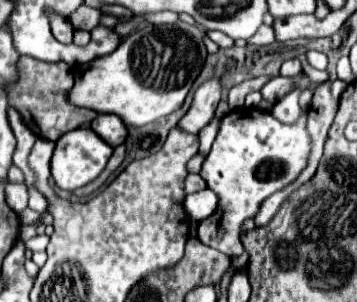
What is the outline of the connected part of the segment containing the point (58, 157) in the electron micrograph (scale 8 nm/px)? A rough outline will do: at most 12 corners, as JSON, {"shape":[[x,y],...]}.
{"shape":[[90,128],[56,142],[52,178],[82,188],[104,170],[112,146]]}

